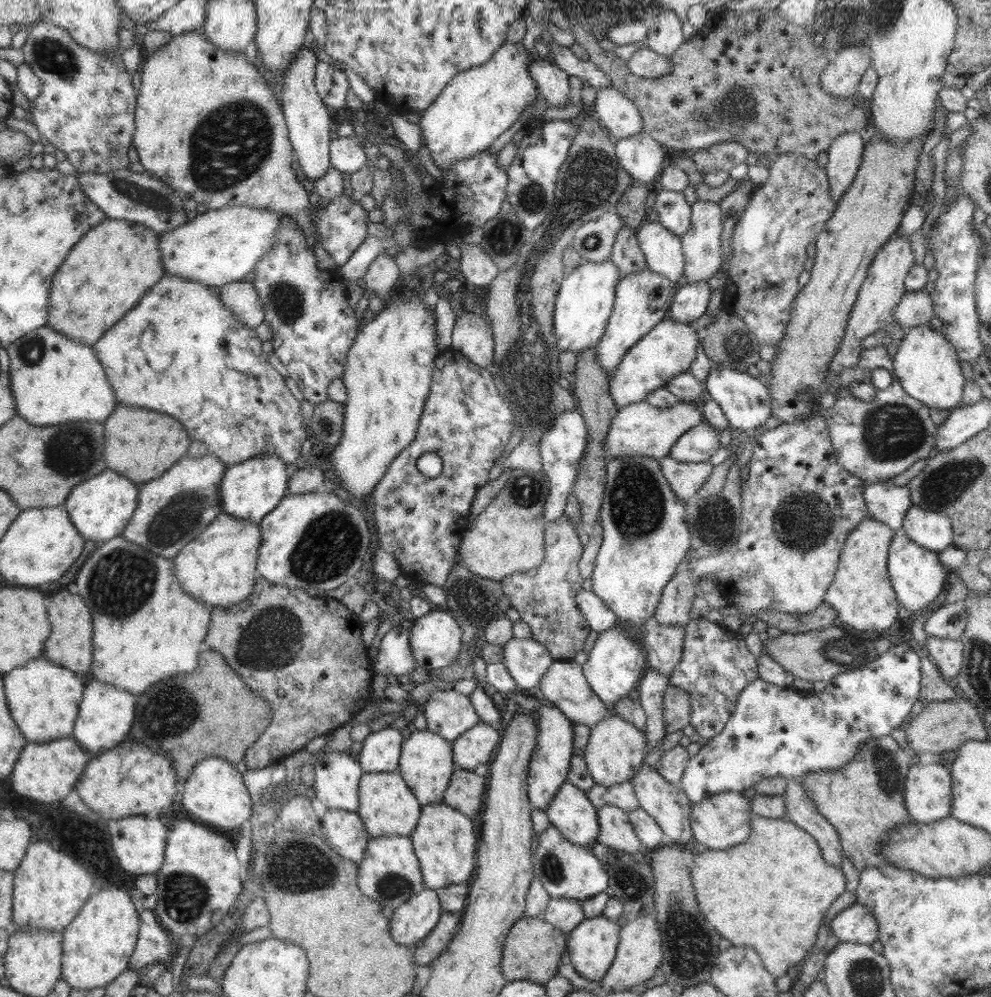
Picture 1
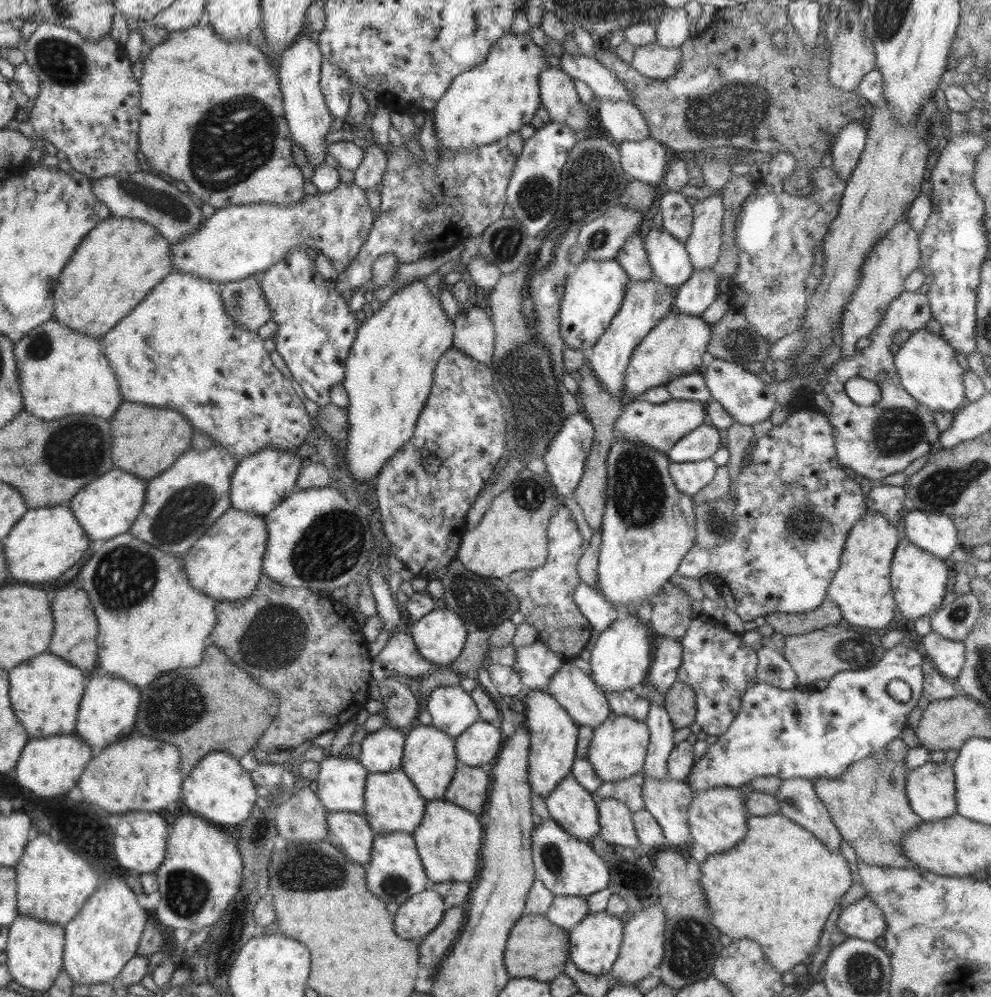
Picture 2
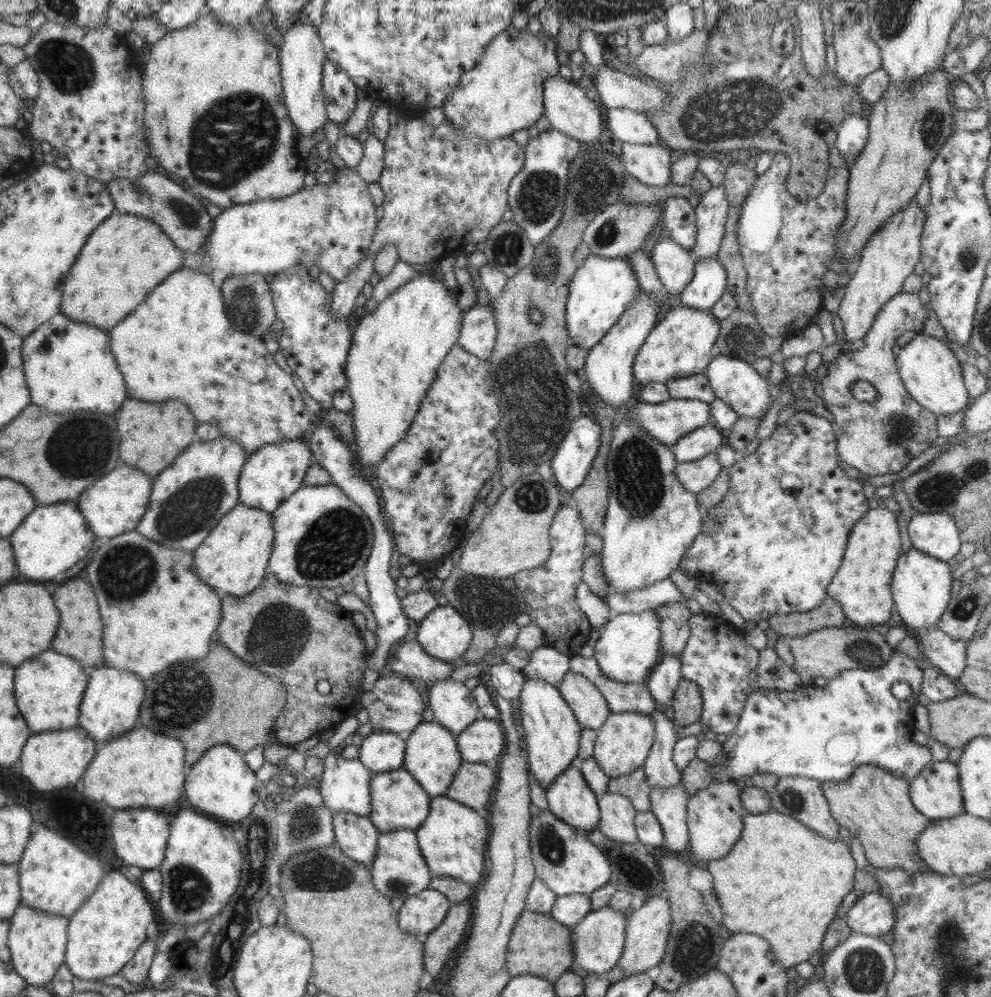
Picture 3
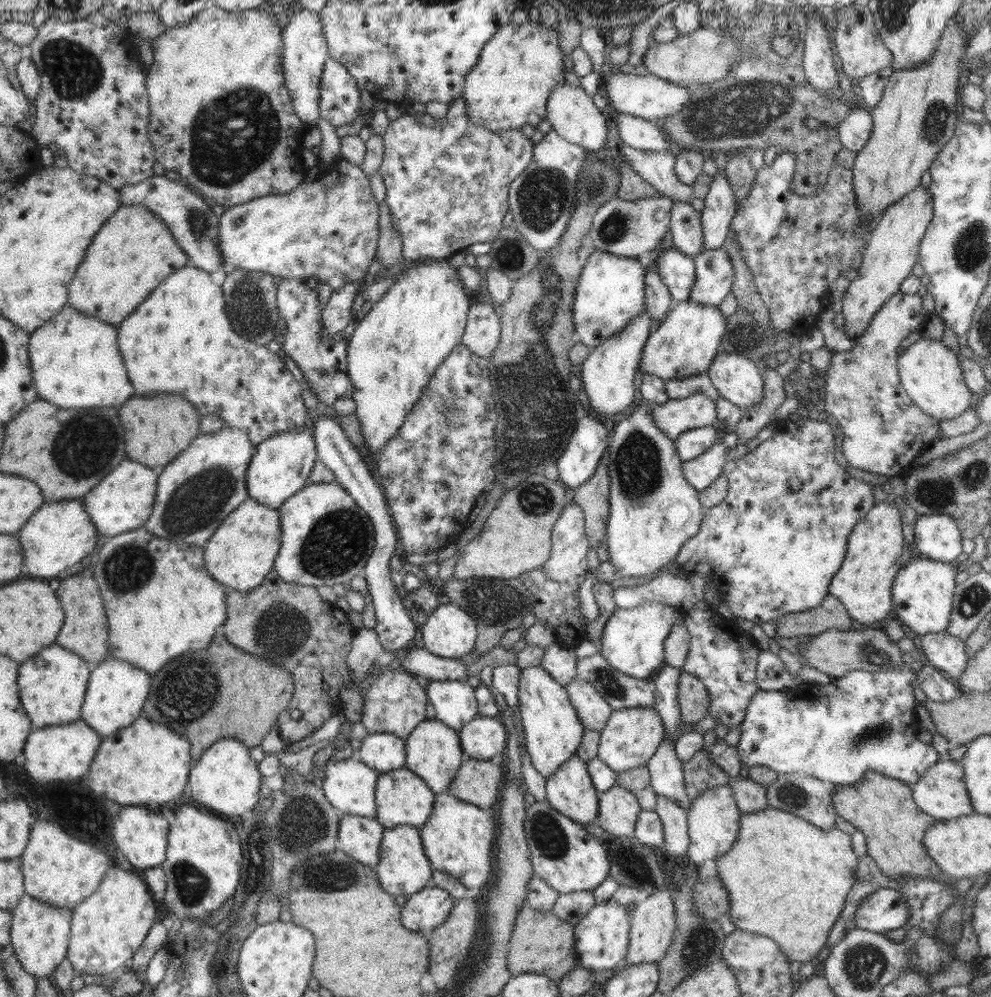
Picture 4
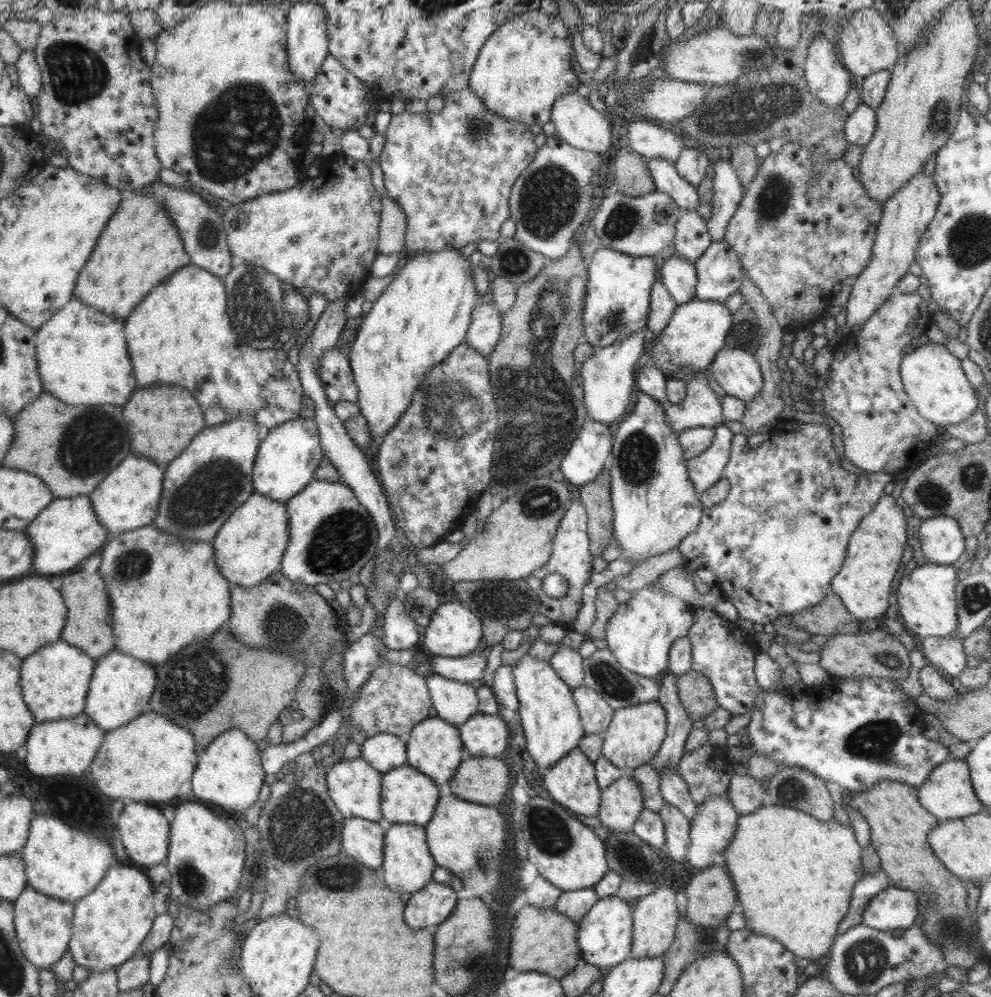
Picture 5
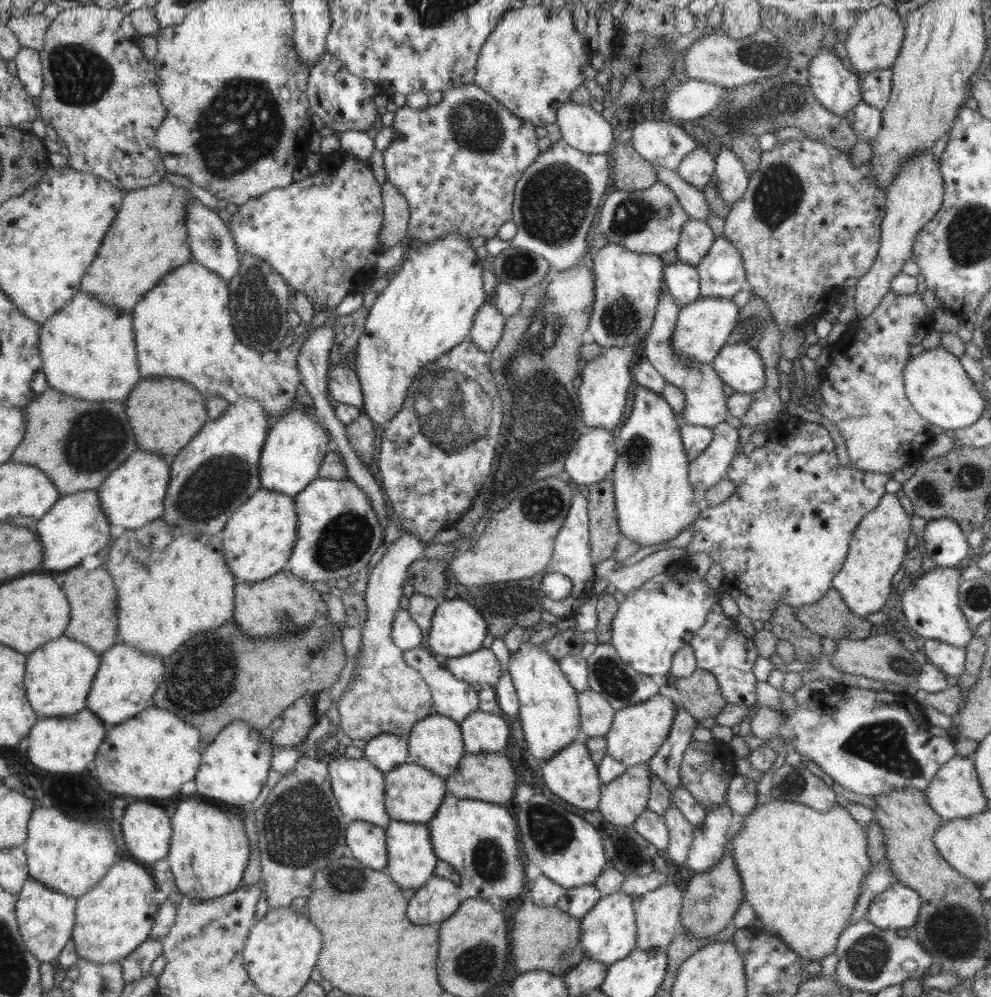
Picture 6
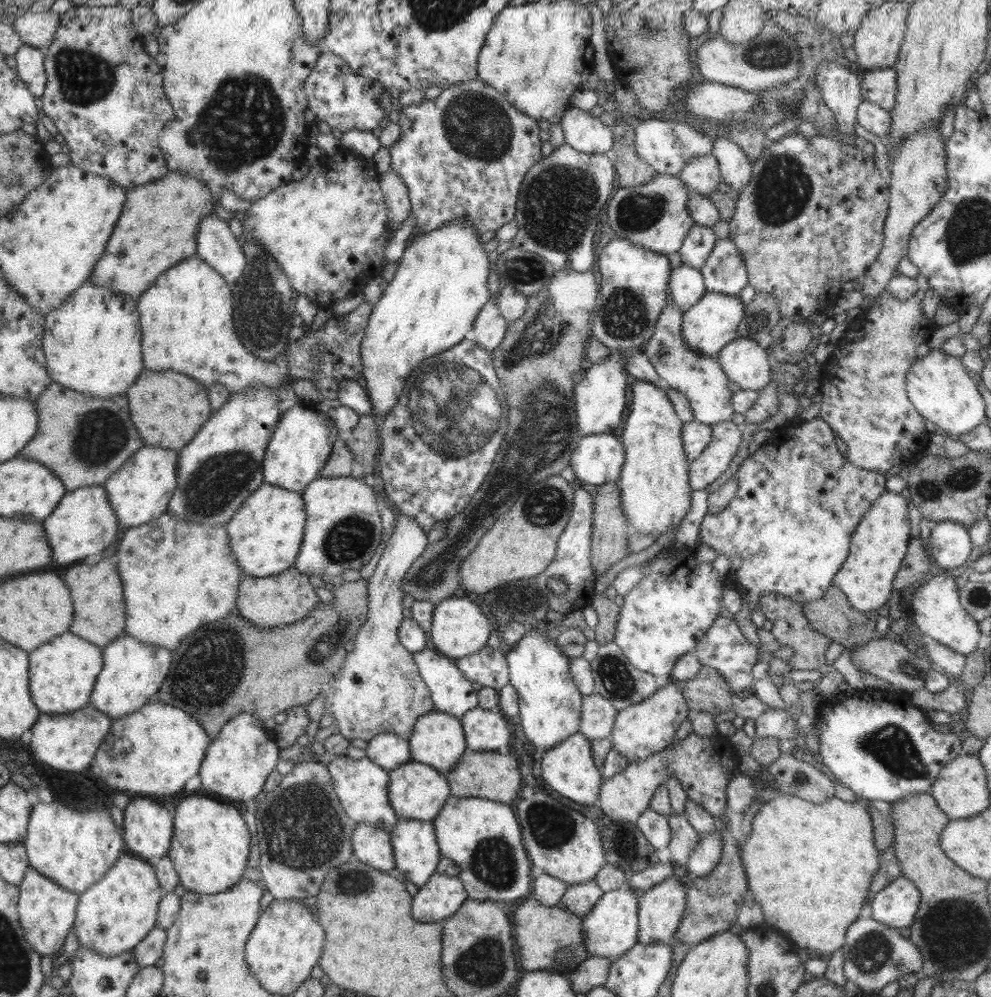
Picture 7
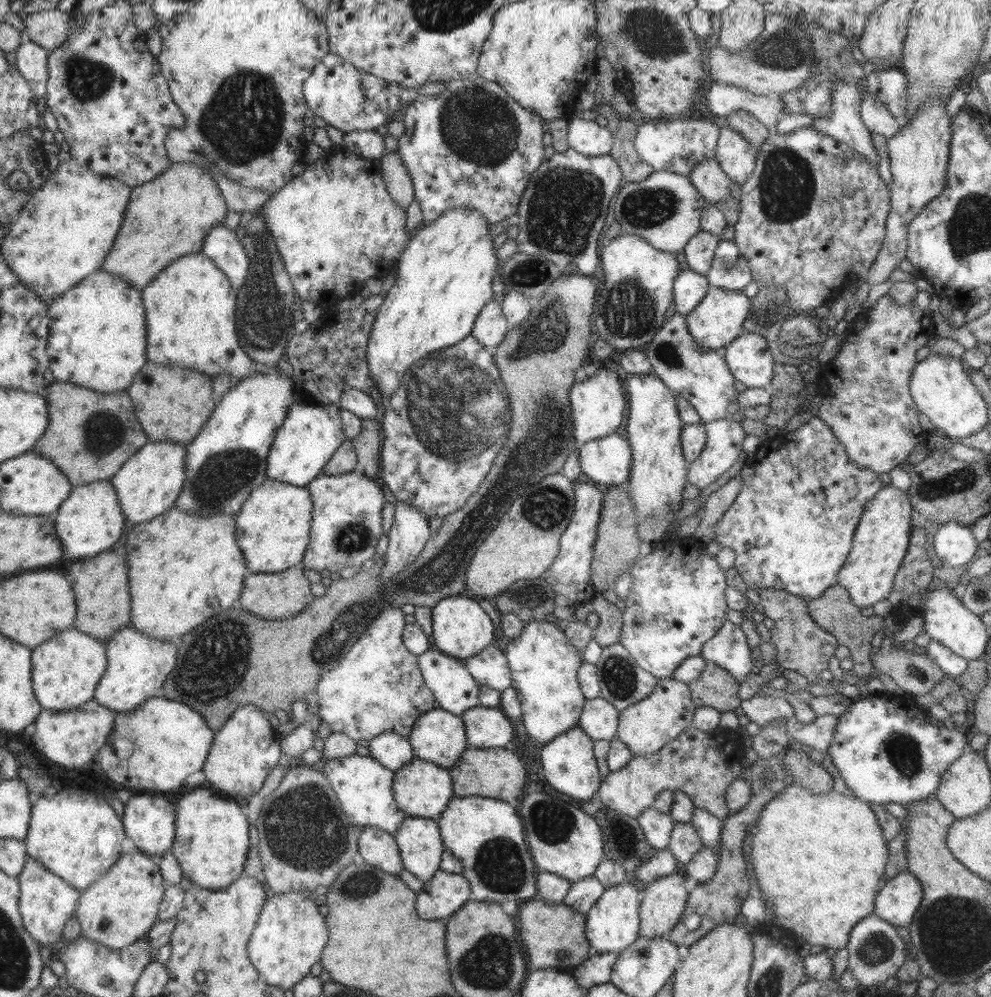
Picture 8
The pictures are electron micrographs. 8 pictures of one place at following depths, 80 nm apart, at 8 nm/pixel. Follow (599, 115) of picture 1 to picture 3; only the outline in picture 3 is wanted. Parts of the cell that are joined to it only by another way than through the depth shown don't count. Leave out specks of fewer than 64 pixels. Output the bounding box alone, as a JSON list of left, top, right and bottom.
[606,108,663,145]

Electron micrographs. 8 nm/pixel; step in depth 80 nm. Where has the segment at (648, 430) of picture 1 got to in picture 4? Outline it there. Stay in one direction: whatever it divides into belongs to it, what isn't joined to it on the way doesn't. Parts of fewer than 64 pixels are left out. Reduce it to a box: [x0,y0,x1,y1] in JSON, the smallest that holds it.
[651,392,718,441]

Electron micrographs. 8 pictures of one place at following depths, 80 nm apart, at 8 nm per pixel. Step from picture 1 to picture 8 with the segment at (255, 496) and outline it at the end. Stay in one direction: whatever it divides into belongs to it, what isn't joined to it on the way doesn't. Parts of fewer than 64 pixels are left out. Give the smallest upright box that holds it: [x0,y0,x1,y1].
[266,401,347,487]

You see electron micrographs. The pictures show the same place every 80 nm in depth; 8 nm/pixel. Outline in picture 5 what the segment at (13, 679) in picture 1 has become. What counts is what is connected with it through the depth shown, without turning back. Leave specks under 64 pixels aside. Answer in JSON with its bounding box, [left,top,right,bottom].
[21,639,95,723]

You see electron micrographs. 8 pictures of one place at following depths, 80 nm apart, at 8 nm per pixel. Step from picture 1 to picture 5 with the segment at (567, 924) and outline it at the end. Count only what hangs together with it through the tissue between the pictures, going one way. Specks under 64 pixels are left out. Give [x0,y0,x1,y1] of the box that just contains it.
[554,888,598,924]

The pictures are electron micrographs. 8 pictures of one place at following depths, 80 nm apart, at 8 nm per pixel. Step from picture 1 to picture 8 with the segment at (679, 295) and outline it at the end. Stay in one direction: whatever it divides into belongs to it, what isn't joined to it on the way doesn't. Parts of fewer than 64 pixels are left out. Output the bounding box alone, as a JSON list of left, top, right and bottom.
[706,240,753,291]

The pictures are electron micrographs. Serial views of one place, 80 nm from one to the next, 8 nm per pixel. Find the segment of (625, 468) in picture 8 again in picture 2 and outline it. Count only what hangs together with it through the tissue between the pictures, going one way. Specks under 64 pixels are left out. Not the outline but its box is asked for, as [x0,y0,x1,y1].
[542,412,595,502]

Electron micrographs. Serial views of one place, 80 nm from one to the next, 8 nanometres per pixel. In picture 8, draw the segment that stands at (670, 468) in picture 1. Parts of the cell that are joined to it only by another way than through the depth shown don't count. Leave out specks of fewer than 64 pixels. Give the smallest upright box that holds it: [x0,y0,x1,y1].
[687,418,744,490]

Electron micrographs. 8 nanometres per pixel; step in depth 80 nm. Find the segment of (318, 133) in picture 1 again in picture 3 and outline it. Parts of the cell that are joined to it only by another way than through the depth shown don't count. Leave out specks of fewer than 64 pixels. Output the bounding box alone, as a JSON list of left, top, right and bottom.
[280,22,329,138]

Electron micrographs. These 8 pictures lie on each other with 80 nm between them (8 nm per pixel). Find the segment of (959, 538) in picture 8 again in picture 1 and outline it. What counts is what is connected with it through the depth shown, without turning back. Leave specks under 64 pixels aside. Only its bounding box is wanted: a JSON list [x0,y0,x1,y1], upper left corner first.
[902,505,954,554]

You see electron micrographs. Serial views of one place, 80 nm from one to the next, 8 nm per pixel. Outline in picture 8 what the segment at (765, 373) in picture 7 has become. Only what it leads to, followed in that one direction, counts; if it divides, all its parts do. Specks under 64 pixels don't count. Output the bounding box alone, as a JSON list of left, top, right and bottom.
[722,333,776,388]

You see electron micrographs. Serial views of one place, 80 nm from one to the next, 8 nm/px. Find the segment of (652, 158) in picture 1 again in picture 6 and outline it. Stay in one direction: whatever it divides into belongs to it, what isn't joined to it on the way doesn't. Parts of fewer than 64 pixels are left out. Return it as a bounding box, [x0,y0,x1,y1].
[655,167,711,222]

